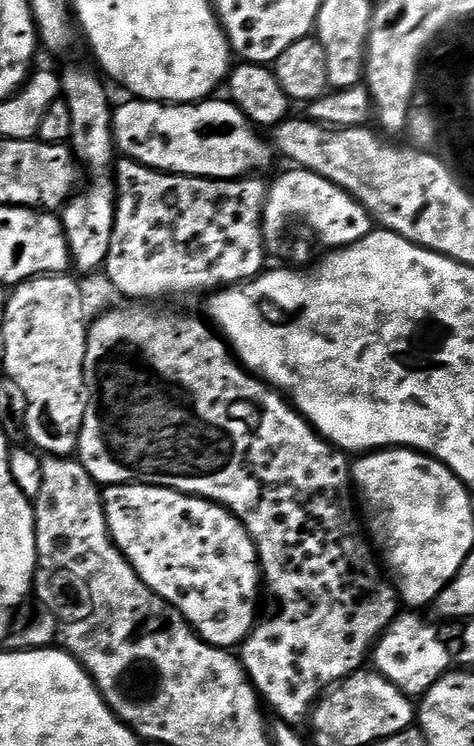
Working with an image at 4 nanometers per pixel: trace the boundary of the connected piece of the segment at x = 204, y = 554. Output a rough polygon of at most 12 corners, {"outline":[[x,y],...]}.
{"outline":[[103,489],[112,540],[206,643],[257,627],[260,555],[220,504]]}

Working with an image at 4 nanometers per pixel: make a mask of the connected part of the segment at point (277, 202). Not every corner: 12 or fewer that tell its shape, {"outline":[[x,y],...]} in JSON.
{"outline":[[284,172],[268,189],[264,242],[305,220],[325,249],[374,230],[346,190],[313,172]]}

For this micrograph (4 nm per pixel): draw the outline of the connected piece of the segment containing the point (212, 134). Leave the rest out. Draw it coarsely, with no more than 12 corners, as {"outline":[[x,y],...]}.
{"outline":[[128,98],[119,155],[176,176],[238,180],[278,160],[231,102]]}

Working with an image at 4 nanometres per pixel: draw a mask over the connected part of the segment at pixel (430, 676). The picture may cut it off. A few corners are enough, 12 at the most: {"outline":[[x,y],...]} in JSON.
{"outline":[[404,610],[377,642],[375,671],[419,698],[453,667],[435,623]]}

